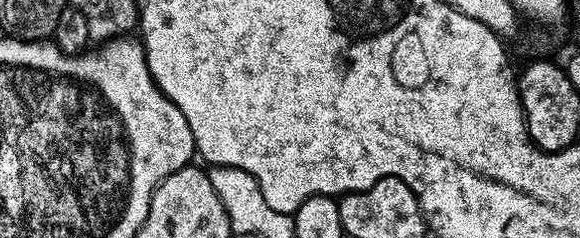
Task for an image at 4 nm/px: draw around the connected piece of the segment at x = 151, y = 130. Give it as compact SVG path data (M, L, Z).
M119 37L99 47L102 48L95 55L67 53L62 59L54 59L54 48L50 51L22 51L22 59L30 59L30 67L78 67L78 75L94 75L92 83L102 83L102 91L110 91L110 99L118 99L118 107L127 108L126 125L134 129L136 169L134 169L134 191L132 194L134 194L134 200L139 203L149 199L158 184L178 171L174 168L174 163L178 163L181 167L187 166L186 162L182 160L182 155L188 156L191 160L195 158L194 138L184 113L155 85L153 77L150 76L150 70L146 64L146 52L141 42L134 40L133 43L130 37Z

